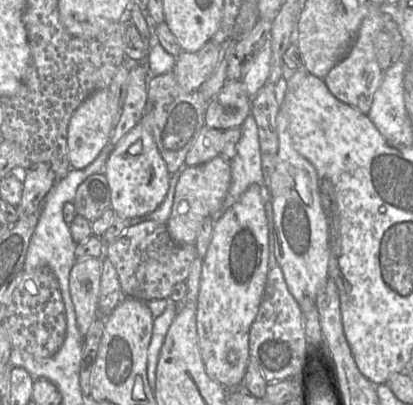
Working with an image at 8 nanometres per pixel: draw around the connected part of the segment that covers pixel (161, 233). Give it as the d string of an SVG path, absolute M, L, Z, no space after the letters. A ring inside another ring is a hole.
M147 220L130 225L115 241L105 243L104 255L113 264L119 278L123 297L143 301L168 299L174 286L187 279L192 262L197 257L195 244L179 244L170 236L167 224Z

